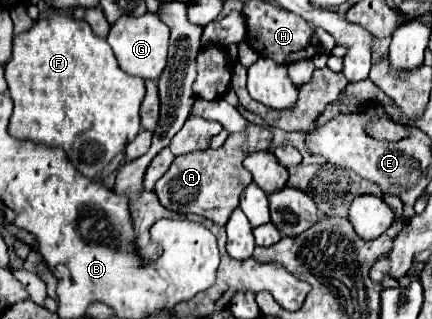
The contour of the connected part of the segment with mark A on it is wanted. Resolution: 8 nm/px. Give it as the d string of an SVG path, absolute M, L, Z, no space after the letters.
M249 124L243 132L229 134L227 142L221 148L209 148L207 152L193 152L191 156L177 156L171 168L157 180L155 194L159 202L171 212L179 214L199 214L213 220L219 226L225 226L231 212L239 206L239 198L245 186L251 184L249 172L243 168L247 154L257 150L267 150L271 144L271 132L263 126Z

